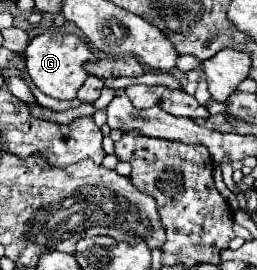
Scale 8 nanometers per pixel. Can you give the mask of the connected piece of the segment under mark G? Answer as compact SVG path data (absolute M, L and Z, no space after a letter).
M42 33L34 37L26 49L26 67L34 81L34 85L48 97L70 101L76 97L78 89L86 81L88 73L84 69L84 63L102 59L102 53L88 47L80 37L76 35L62 35L62 33Z

